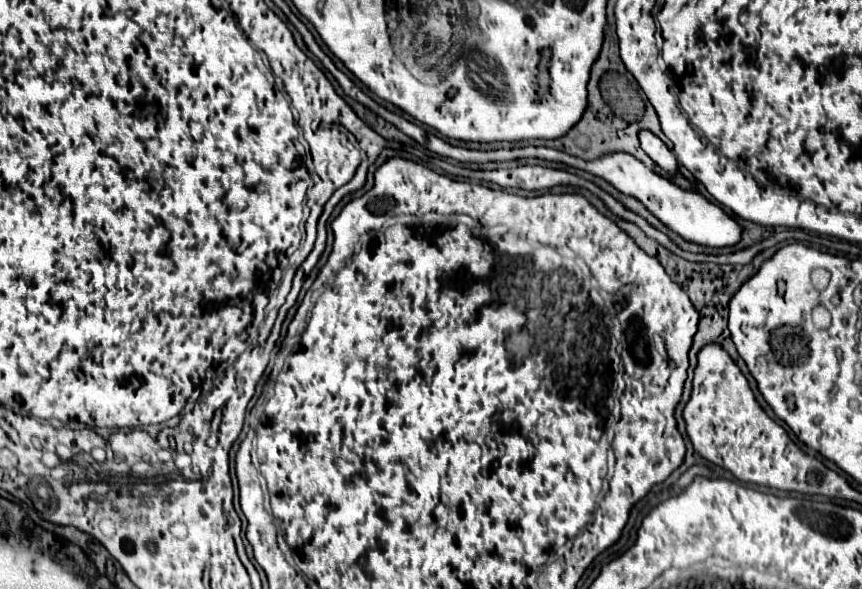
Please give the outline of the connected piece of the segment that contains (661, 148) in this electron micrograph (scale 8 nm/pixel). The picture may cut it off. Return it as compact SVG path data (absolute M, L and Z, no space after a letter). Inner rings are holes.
M640 132L640 146L642 150L666 172L670 174L676 174L680 170L680 164L676 160L676 156L670 152L670 148L660 140L656 138L652 132Z

